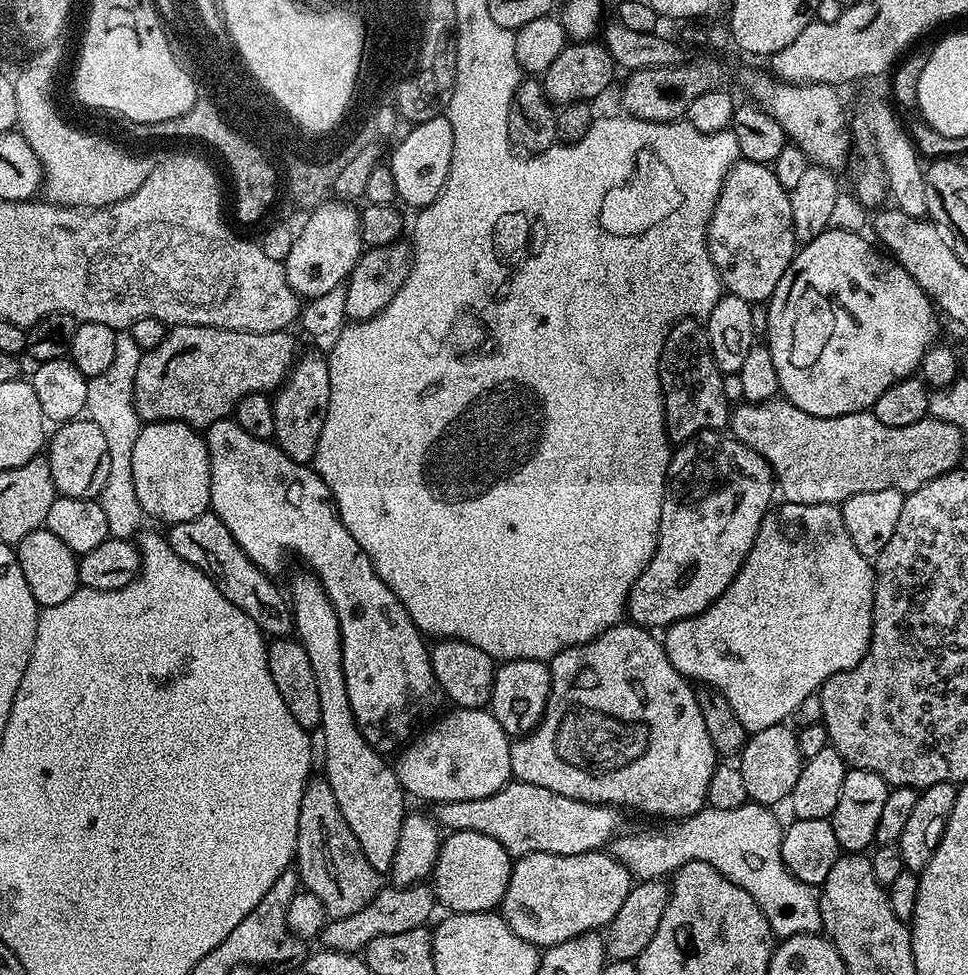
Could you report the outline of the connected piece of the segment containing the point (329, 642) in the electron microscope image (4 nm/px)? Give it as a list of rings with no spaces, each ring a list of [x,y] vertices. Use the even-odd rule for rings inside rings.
[[[303,570],[292,580],[292,585],[286,588],[292,606],[292,626],[295,639],[306,650],[306,655],[310,658],[310,666],[314,669],[314,678],[318,685],[318,698],[322,705],[320,715],[320,726],[318,735],[324,739],[324,772],[323,779],[328,781],[330,790],[334,790],[334,798],[338,798],[338,807],[342,810],[342,815],[346,818],[346,823],[350,825],[350,830],[354,830],[354,838],[358,838],[358,846],[362,846],[362,854],[370,861],[370,866],[381,874],[391,873],[394,862],[394,850],[398,850],[398,834],[402,830],[402,822],[406,815],[404,800],[406,793],[400,785],[400,779],[396,777],[395,767],[388,764],[383,755],[366,742],[358,722],[354,718],[354,710],[350,706],[350,694],[346,694],[346,674],[344,673],[344,663],[342,662],[342,634],[340,633],[340,623],[338,614],[322,586],[322,582],[311,570]]]

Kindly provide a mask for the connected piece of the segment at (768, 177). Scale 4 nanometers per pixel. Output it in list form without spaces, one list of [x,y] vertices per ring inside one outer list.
[[[743,158],[737,160],[726,174],[708,223],[708,253],[718,270],[721,285],[731,295],[743,300],[767,302],[771,300],[778,282],[782,282],[782,274],[786,274],[797,251],[798,241],[794,234],[794,218],[790,214],[789,192],[778,182],[769,165]]]

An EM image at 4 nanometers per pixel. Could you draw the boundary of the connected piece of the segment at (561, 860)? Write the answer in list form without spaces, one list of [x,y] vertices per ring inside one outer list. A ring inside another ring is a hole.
[[[604,850],[582,854],[526,854],[512,865],[510,882],[498,911],[504,921],[537,949],[552,948],[578,934],[603,930],[618,914],[634,877],[615,856]]]

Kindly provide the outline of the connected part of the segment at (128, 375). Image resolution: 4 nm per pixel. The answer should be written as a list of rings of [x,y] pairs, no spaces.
[[[121,331],[114,346],[114,362],[110,362],[110,367],[102,374],[91,377],[86,390],[87,419],[92,420],[98,430],[102,430],[106,438],[106,450],[110,450],[110,475],[107,476],[106,486],[102,486],[102,494],[98,499],[102,511],[106,513],[108,535],[113,540],[132,540],[146,523],[142,502],[138,502],[138,493],[134,490],[132,465],[134,442],[138,442],[142,427],[141,418],[134,406],[134,378],[138,378],[141,355],[131,331]]]

